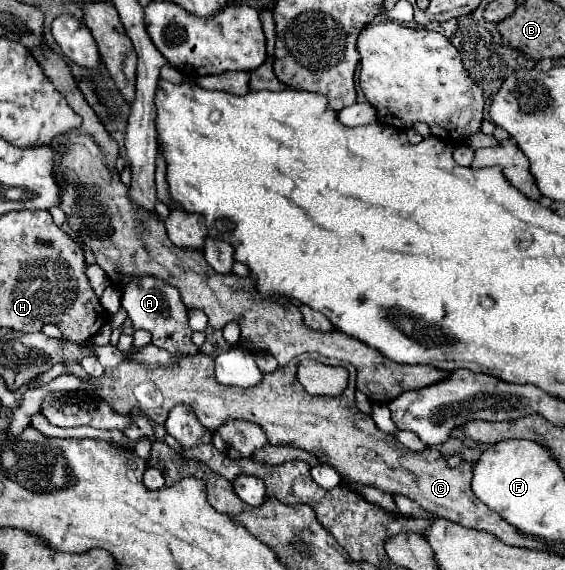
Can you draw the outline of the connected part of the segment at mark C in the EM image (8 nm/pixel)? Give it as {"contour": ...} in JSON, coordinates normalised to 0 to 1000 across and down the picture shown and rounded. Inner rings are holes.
{"contour":[[[352,621],[342,628],[327,625],[313,642],[296,646],[264,646],[239,635],[218,635],[204,649],[189,649],[172,667],[158,663],[136,635],[119,639],[126,642],[126,656],[172,670],[175,681],[161,684],[158,695],[186,698],[200,719],[214,726],[228,726],[235,716],[246,716],[271,740],[288,744],[306,712],[335,709],[342,723],[356,730],[356,744],[370,754],[384,754],[405,733],[444,737],[469,754],[473,772],[483,782],[519,782],[554,793],[582,818],[589,818],[607,839],[621,839],[650,853],[667,853],[692,870],[720,870],[756,898],[809,916],[823,926],[865,933],[901,958],[972,968],[972,961],[965,961],[950,944],[929,940],[841,874],[834,863],[837,811],[816,811],[809,821],[795,821],[773,786],[756,782],[749,793],[727,793],[692,761],[671,754],[660,733],[642,726],[625,702],[625,660],[632,660],[625,642],[614,646],[618,674],[607,691],[554,695],[526,667],[526,635],[529,632],[522,628],[508,642],[490,646],[480,656],[465,656],[465,667],[455,677],[434,684],[384,674],[377,656],[377,628],[370,628],[370,621]]]}

